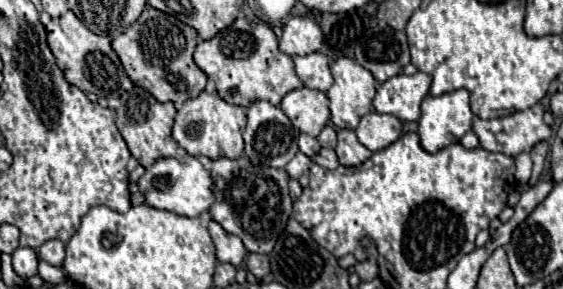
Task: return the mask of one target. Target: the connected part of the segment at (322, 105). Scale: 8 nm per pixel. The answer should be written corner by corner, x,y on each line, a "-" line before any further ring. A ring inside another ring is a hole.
292,90
282,98
280,108
300,132
306,132
310,136
318,136
330,120
328,98
320,90

